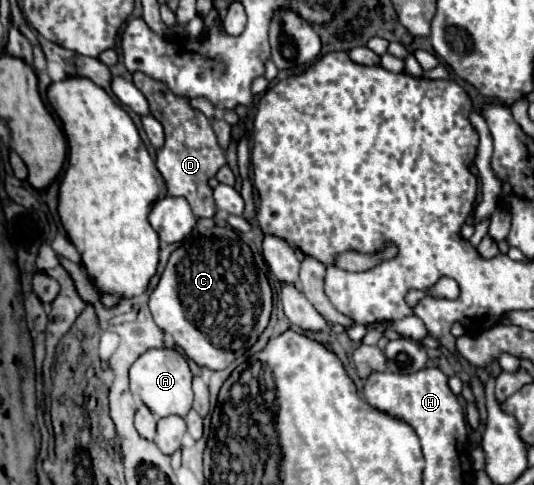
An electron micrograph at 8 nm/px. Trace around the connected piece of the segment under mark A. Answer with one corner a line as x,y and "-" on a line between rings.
148,349
130,367
130,389
140,391
140,399
156,417
180,415
184,417
192,407
192,373
188,361
176,349

